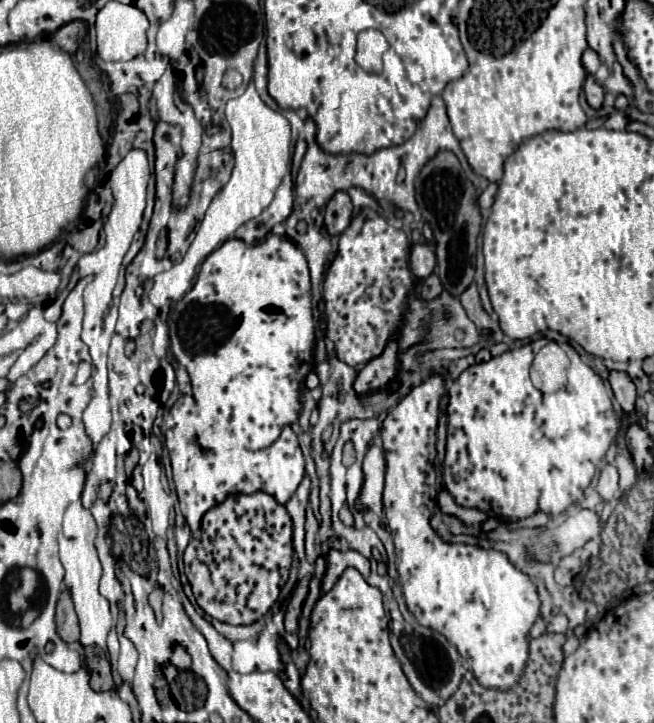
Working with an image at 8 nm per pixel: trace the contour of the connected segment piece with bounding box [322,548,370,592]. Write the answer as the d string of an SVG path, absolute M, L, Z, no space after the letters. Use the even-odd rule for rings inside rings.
M332 548L332 550L328 550L326 560L328 560L328 564L326 564L326 574L322 576L322 592L328 592L332 588L332 584L338 580L340 572L344 572L344 568L348 568L348 566L356 568L364 578L368 578L370 562L356 550L334 550Z

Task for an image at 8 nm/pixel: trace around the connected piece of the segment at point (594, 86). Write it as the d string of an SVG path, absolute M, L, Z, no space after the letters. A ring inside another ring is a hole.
M588 75L586 78L586 84L584 84L584 93L586 100L588 100L588 104L592 106L592 108L600 108L602 106L602 100L604 100L604 90L602 90L602 86L592 78L591 75Z

